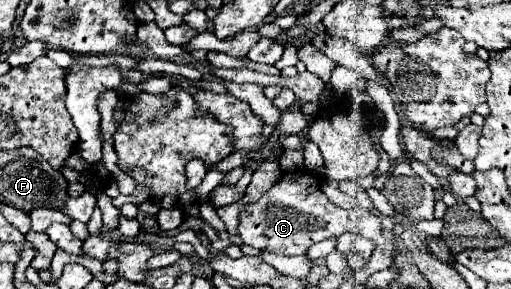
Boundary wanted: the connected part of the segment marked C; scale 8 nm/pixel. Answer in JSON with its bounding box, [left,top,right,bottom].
[238,171,384,255]

